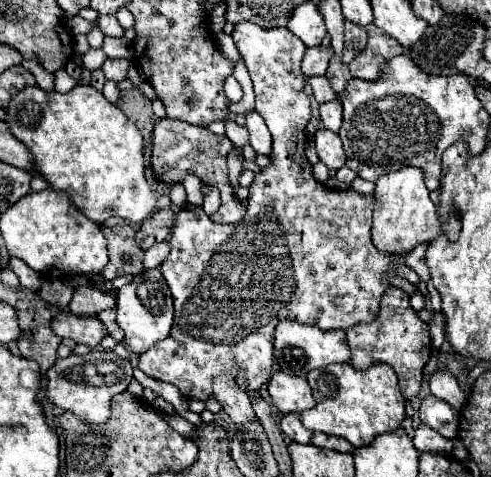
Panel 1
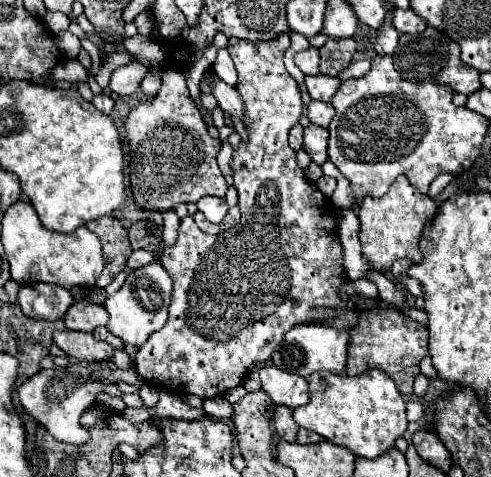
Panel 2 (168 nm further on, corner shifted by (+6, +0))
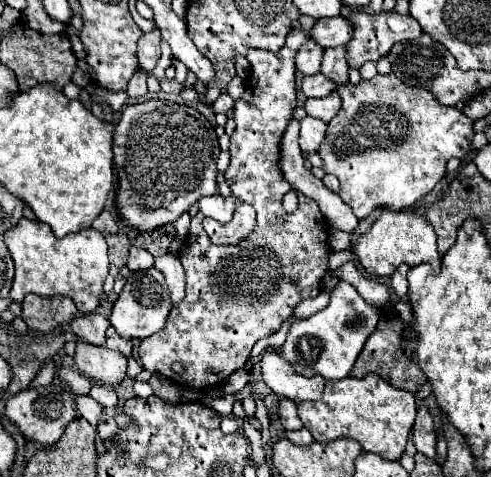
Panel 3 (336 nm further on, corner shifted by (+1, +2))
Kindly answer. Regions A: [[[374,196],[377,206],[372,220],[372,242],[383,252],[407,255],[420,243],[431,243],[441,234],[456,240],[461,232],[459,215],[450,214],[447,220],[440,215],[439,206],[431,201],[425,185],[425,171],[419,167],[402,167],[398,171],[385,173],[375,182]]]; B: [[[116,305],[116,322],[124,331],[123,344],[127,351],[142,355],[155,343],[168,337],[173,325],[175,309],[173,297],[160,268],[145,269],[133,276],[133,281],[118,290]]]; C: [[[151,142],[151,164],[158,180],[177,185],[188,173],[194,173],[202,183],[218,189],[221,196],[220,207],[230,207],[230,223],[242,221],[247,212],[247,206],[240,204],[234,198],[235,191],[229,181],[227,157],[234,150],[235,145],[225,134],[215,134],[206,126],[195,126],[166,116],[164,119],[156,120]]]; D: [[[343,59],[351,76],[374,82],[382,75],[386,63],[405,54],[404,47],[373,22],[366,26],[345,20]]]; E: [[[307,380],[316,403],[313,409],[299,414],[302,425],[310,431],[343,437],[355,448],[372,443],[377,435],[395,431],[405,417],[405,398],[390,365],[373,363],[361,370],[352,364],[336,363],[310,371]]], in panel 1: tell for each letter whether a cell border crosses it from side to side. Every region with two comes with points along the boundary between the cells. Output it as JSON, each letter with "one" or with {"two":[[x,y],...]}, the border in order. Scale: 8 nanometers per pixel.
{"A":"one","B":"one","C":"one","D":{"two":[[365,26],[365,46],[349,64]]},"E":"one"}

